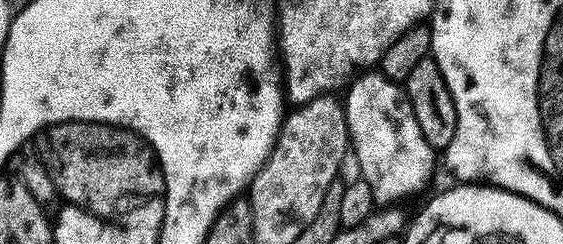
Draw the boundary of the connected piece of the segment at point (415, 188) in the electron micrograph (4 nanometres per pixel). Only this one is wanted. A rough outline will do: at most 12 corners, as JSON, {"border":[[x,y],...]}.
{"border":[[368,69],[343,96],[351,154],[377,204],[432,179],[401,84]]}

